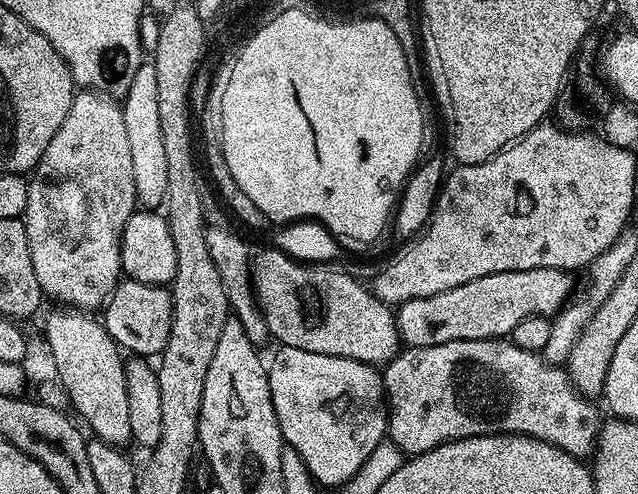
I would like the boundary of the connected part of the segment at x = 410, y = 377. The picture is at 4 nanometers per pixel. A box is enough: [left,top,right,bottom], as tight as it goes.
[383,339,602,459]

